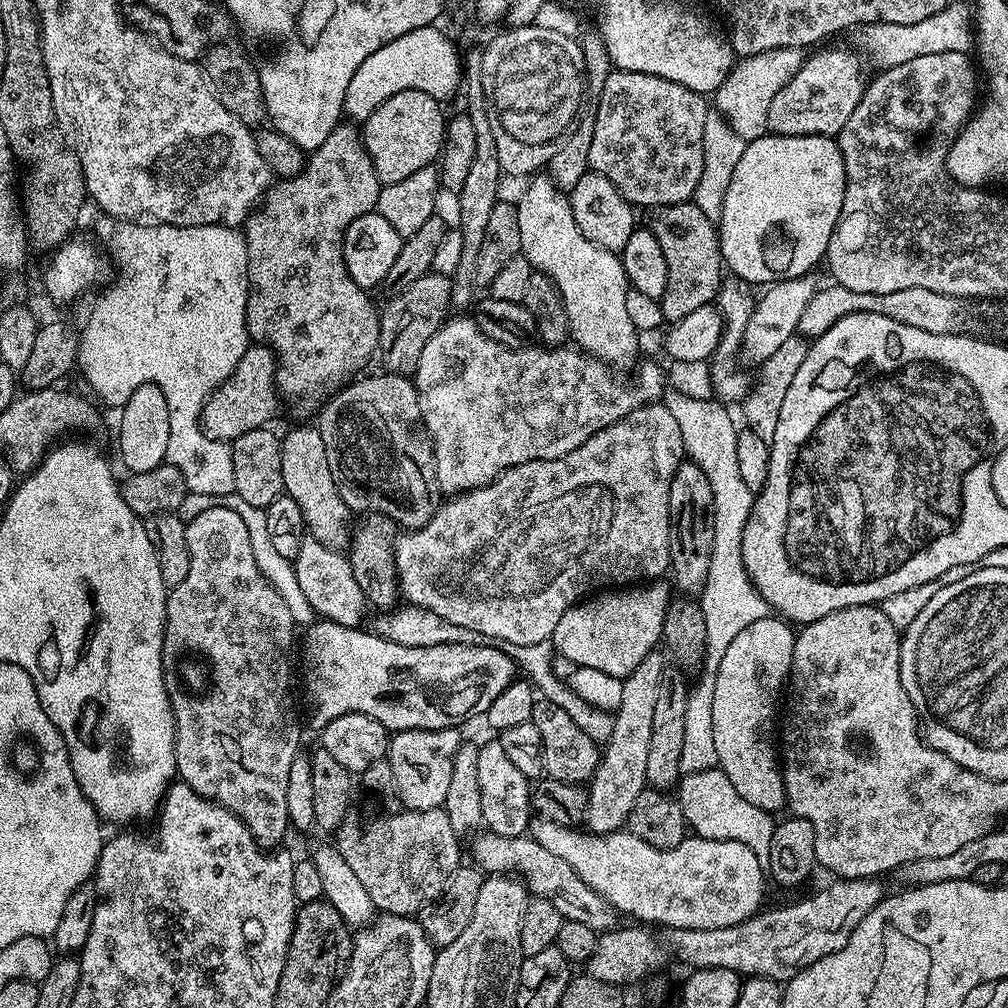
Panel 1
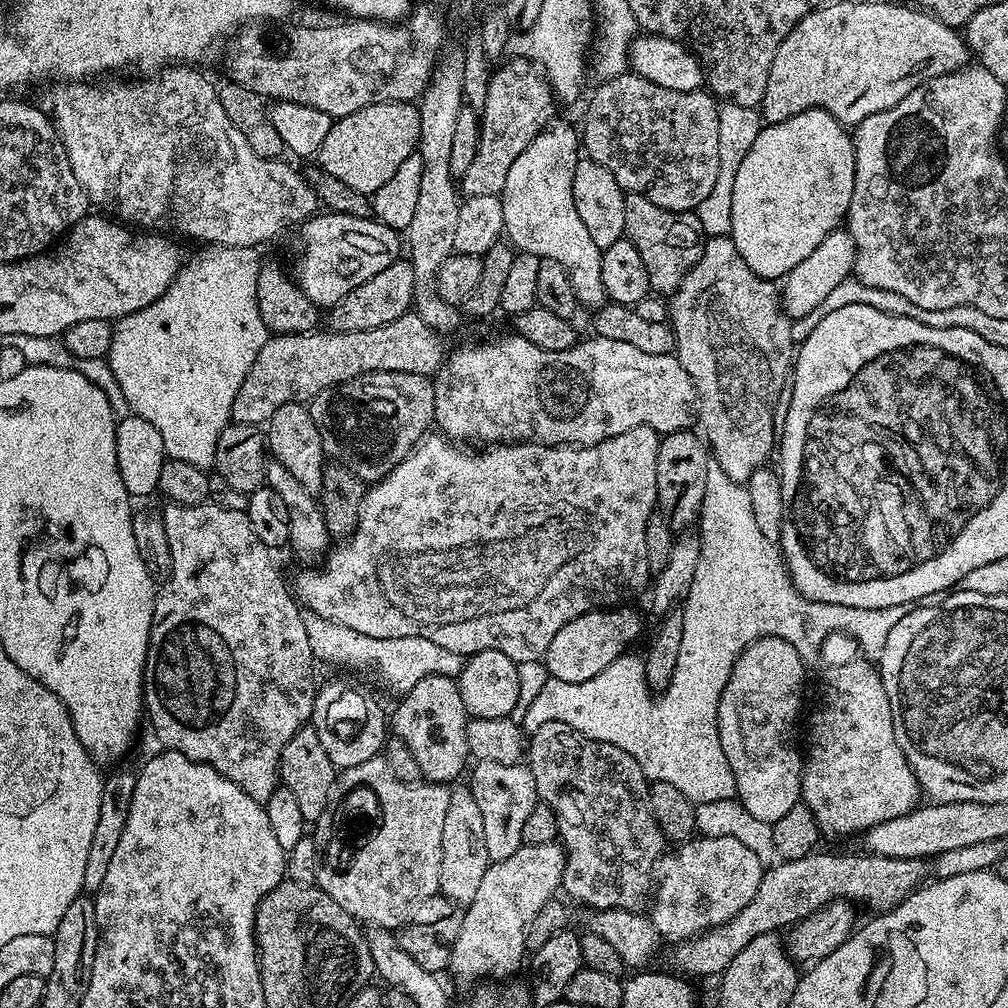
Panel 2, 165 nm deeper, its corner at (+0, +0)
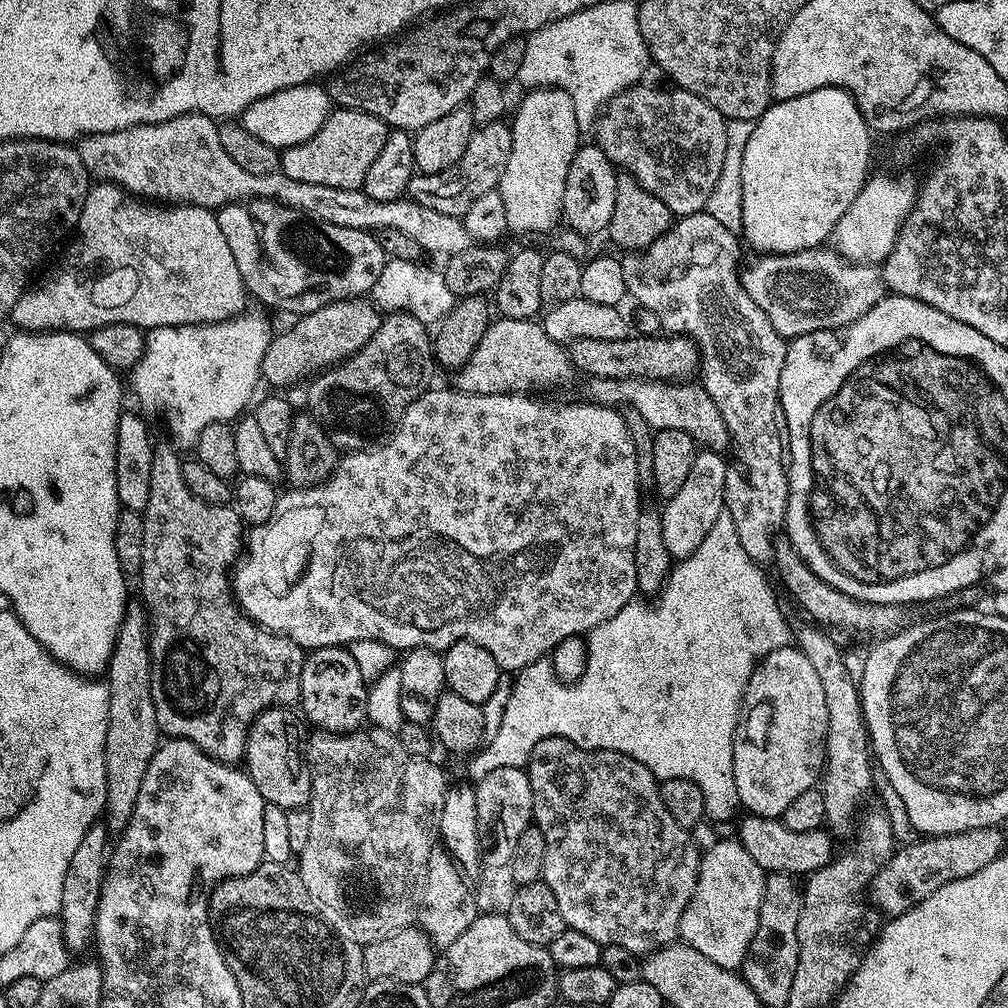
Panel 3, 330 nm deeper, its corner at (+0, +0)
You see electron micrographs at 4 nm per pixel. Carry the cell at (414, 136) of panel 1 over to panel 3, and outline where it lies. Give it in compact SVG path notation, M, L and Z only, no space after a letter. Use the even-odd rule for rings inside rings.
M342 107L332 111L325 115L322 130L314 138L280 152L279 171L286 178L294 178L294 182L312 182L314 186L334 186L338 190L363 189L366 174L374 166L390 129L374 114Z

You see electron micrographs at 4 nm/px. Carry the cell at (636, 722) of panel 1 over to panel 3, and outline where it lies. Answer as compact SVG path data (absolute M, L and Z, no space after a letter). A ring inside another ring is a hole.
M697 451L686 483L679 488L678 494L671 496L663 505L660 513L662 539L666 542L666 550L670 550L673 561L690 558L690 554L694 554L694 550L698 550L698 546L706 542L706 534L710 534L714 522L725 515L726 474L730 464L724 458L719 452Z

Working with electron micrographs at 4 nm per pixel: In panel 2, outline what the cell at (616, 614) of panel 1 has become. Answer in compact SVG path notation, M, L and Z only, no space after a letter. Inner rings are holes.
M617 606L595 612L587 612L562 626L558 634L554 634L550 646L543 654L542 661L548 668L549 677L553 680L570 682L586 682L594 678L610 662L614 662L619 656L625 655L628 648L640 636L640 616L632 609L632 606Z

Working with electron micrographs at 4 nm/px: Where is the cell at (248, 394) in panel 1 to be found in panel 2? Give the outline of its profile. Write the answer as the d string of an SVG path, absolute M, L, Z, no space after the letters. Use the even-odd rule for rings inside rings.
M414 310L386 322L386 326L374 326L374 330L320 331L269 335L238 390L238 398L234 398L230 416L235 423L267 425L274 410L281 406L311 402L322 390L337 388L371 372L405 372L432 378L446 359L445 337L422 322Z

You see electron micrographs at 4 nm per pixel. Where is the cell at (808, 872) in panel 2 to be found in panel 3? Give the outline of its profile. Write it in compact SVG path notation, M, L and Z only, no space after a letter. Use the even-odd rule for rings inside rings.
M991 824L958 834L916 838L913 844L908 844L905 848L903 846L897 847L891 858L884 863L883 868L878 870L878 874L872 880L871 903L885 917L901 916L906 910L918 906L918 902L930 898L930 894L934 894L934 890L942 890L942 886L946 886L950 882L958 882L958 878L970 878L970 874L978 874L978 870L982 870L982 866L990 866L990 862L994 862L998 857L1005 855L1004 830L1003 827Z

